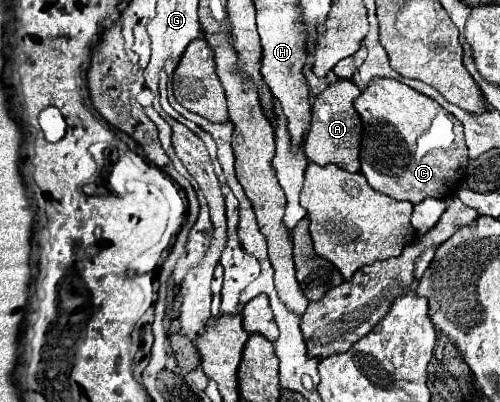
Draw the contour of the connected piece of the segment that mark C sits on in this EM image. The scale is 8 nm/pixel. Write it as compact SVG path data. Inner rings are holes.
M376 79L372 81L362 95L354 101L356 111L362 117L362 145L360 145L360 165L362 175L368 179L368 185L392 199L398 201L410 201L420 203L426 197L438 197L438 199L450 199L450 195L456 193L460 183L466 177L466 163L468 163L468 151L464 143L464 131L462 123L450 115L446 109L442 109L434 99L410 89L408 85L402 85L394 79ZM428 133L428 145L420 143L418 139Z

